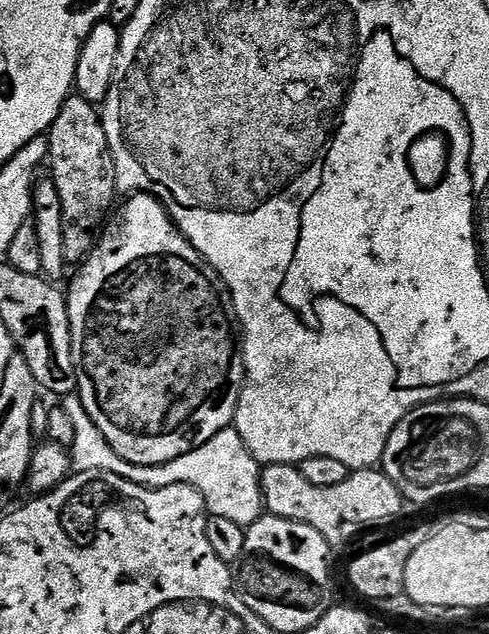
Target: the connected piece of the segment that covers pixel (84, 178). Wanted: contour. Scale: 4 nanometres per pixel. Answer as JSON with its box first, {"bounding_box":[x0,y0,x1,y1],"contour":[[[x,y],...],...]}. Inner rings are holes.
{"bounding_box":[45,93,116,265],"contour":[[[78,93],[68,95],[65,105],[61,105],[61,113],[57,113],[45,138],[49,168],[51,167],[49,177],[55,182],[57,197],[61,197],[65,261],[69,265],[79,265],[91,254],[116,206],[115,166],[109,141],[105,137],[105,125],[100,108],[85,101],[85,97]]]}

